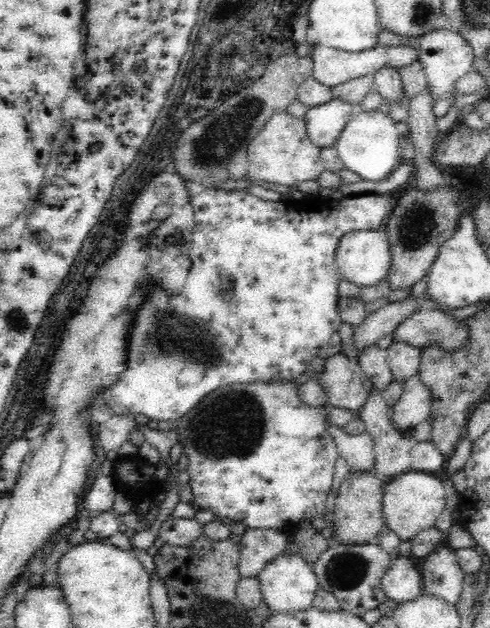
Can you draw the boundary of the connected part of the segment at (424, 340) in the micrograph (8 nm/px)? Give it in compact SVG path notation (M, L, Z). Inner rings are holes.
M429 306L415 310L392 332L393 342L403 342L425 351L439 347L443 351L459 351L470 342L468 324Z

